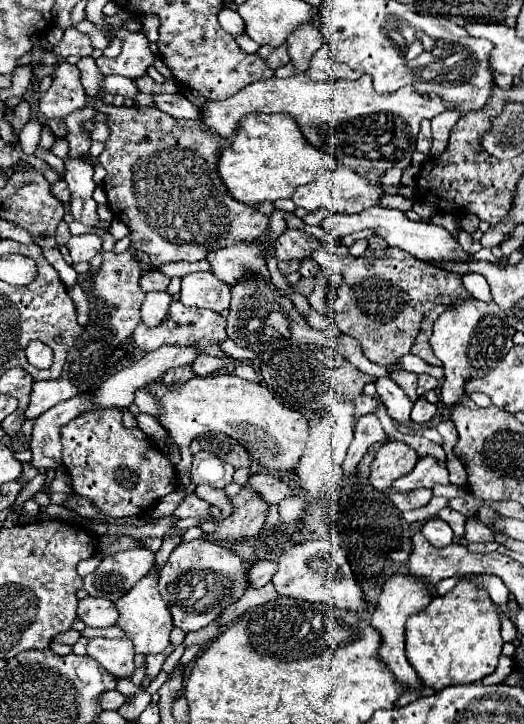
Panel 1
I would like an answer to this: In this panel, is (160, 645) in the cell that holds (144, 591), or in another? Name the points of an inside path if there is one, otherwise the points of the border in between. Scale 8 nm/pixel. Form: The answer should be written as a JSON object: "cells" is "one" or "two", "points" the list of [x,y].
{"cells":"one","points":[[138,619]]}

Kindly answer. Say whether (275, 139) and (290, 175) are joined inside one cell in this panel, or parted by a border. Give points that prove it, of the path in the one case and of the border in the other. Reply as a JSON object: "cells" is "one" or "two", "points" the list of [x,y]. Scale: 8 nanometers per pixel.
{"cells":"one","points":[[284,157]]}

